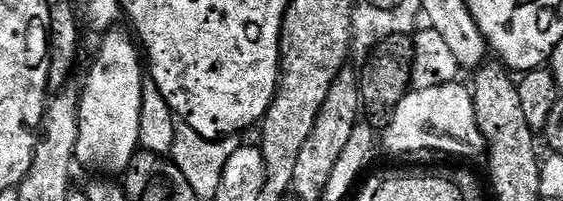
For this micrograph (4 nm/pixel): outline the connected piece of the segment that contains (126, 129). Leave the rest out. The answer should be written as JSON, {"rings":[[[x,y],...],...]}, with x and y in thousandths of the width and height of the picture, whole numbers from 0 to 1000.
{"rings":[[[201,144],[181,189],[188,194],[172,254],[172,299],[167,303],[165,338],[158,353],[158,398],[147,418],[144,458],[133,791],[155,846],[174,851],[179,866],[174,876],[179,881],[208,881],[227,851],[247,746],[243,706],[254,692],[250,582],[261,468],[261,373],[254,348],[252,259],[238,179],[229,174],[220,174],[215,144]]]}

